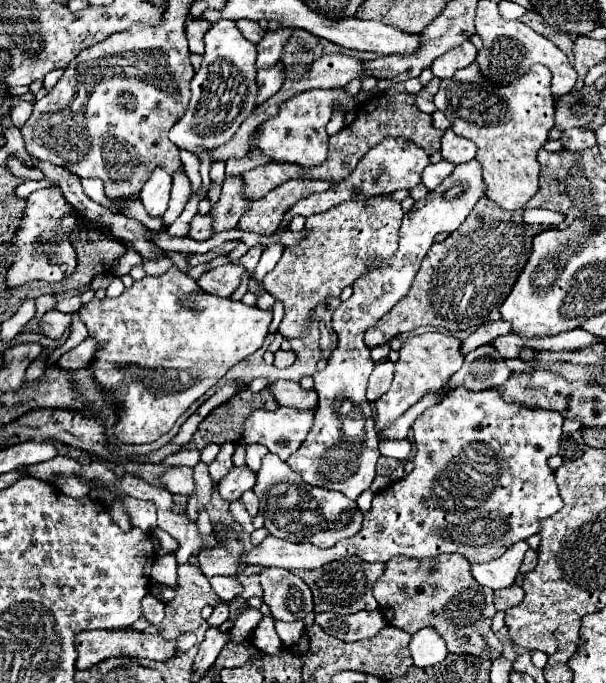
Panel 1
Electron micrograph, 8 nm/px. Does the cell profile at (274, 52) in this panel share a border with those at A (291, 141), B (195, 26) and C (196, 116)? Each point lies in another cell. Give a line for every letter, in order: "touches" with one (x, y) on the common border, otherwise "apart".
A: apart
B: apart
C: touches (256, 57)

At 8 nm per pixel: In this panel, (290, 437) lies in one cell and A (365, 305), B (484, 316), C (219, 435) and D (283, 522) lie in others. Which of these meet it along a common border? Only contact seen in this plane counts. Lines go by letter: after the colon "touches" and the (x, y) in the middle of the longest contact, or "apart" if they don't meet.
A: touches (305, 437)
B: apart
C: touches (252, 412)
D: touches (277, 456)

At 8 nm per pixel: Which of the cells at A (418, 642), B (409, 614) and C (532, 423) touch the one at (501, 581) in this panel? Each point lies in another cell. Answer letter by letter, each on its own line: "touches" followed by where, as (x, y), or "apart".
A: apart
B: touches (477, 581)
C: touches (499, 555)

